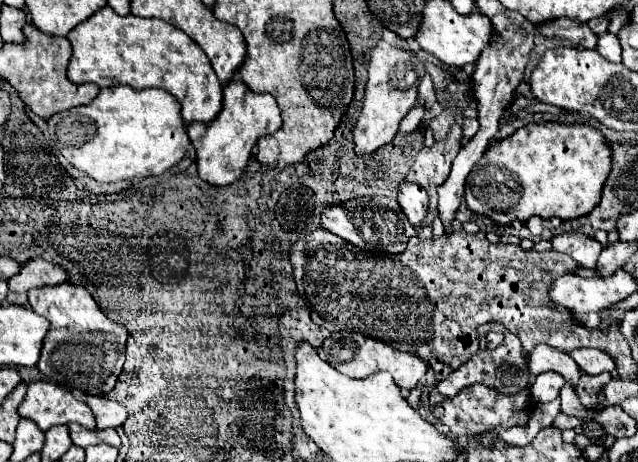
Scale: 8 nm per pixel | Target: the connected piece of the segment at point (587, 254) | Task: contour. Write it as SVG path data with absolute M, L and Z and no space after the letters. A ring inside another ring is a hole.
M569 232L569 234L555 236L551 242L553 242L553 250L569 254L581 266L591 268L591 270L595 268L597 256L601 254L601 248L603 248L595 238L589 238L589 236L579 234L579 232Z

